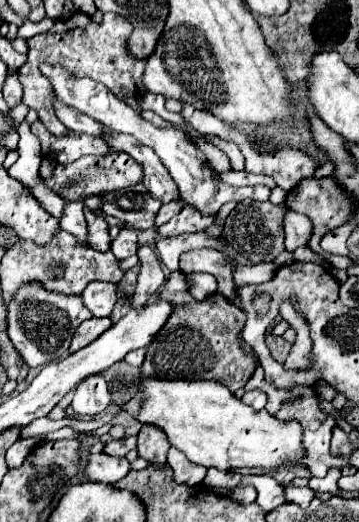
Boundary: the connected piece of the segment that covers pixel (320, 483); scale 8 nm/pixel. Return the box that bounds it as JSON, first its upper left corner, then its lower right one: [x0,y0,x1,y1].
[308,469,340,495]

